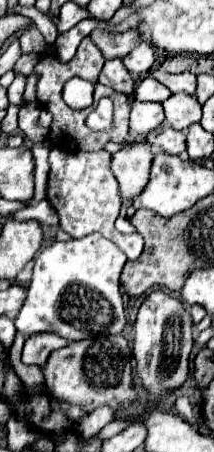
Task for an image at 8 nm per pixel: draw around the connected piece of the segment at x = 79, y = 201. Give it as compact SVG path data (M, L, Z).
M53 149L49 153L49 183L47 183L47 201L59 215L59 225L71 237L85 237L89 233L101 233L109 241L113 241L129 259L135 259L143 251L143 237L123 235L119 233L113 223L119 217L121 197L117 181L111 173L111 155L107 151L67 151L67 149Z

